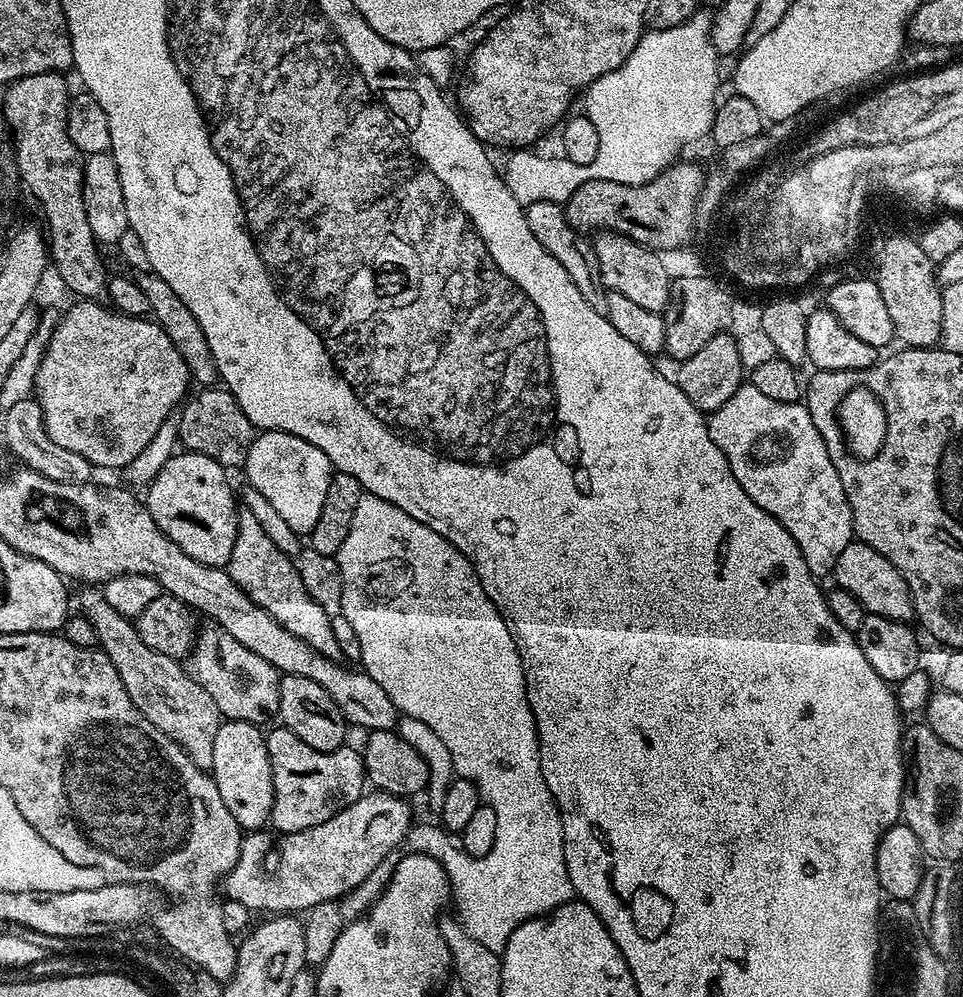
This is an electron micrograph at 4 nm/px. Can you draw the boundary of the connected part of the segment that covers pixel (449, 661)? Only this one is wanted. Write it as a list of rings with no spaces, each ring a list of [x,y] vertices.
[[[365,492],[358,498],[358,506],[354,510],[354,522],[350,522],[350,534],[346,534],[346,542],[342,542],[339,552],[335,555],[340,564],[342,574],[342,610],[340,615],[345,616],[358,633],[358,642],[362,645],[362,654],[359,663],[363,671],[368,673],[386,694],[390,694],[390,702],[394,702],[397,713],[400,716],[418,718],[418,722],[426,722],[442,743],[450,749],[454,758],[454,770],[456,776],[462,780],[471,780],[472,785],[480,792],[483,803],[488,804],[494,810],[494,818],[498,818],[498,830],[494,830],[494,846],[490,846],[490,854],[475,857],[468,864],[447,865],[450,896],[457,900],[456,908],[458,919],[472,938],[478,938],[486,950],[500,954],[503,953],[506,942],[522,922],[532,920],[536,916],[552,913],[559,904],[567,904],[573,899],[574,893],[570,874],[566,870],[564,861],[564,831],[562,830],[562,818],[560,808],[554,802],[550,790],[546,786],[546,778],[542,778],[542,762],[540,761],[540,743],[536,733],[536,716],[532,713],[532,707],[528,701],[528,691],[524,681],[524,671],[520,661],[520,652],[516,649],[516,643],[512,637],[512,631],[506,626],[504,616],[496,608],[494,602],[482,590],[478,574],[467,558],[442,534],[434,534],[430,526],[422,526],[418,518],[410,518],[406,510],[398,510],[390,502],[378,498],[374,494]]]

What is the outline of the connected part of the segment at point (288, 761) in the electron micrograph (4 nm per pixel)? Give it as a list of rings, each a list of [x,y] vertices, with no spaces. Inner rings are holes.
[[[269,731],[266,736],[274,778],[274,806],[270,821],[273,829],[295,832],[298,828],[313,828],[321,820],[334,818],[334,814],[342,811],[345,804],[358,802],[365,795],[364,757],[357,749],[355,752],[351,746],[345,746],[321,754],[306,746],[298,734],[279,731]]]

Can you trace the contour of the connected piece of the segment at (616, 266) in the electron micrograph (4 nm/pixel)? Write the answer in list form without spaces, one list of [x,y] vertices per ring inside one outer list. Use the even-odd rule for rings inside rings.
[[[600,230],[596,234],[596,240],[591,241],[591,246],[596,255],[601,285],[608,292],[617,292],[631,298],[635,304],[642,306],[642,310],[663,313],[672,299],[670,275],[668,276],[668,268],[664,265],[665,257],[615,230]]]

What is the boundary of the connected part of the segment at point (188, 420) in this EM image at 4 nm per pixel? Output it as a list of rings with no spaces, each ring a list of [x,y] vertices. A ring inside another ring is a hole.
[[[201,387],[197,392],[197,396],[189,395],[179,409],[179,443],[187,451],[214,458],[214,462],[226,470],[239,469],[258,435],[257,429],[253,428],[250,418],[242,414],[242,406],[238,406],[238,402],[223,387]]]

